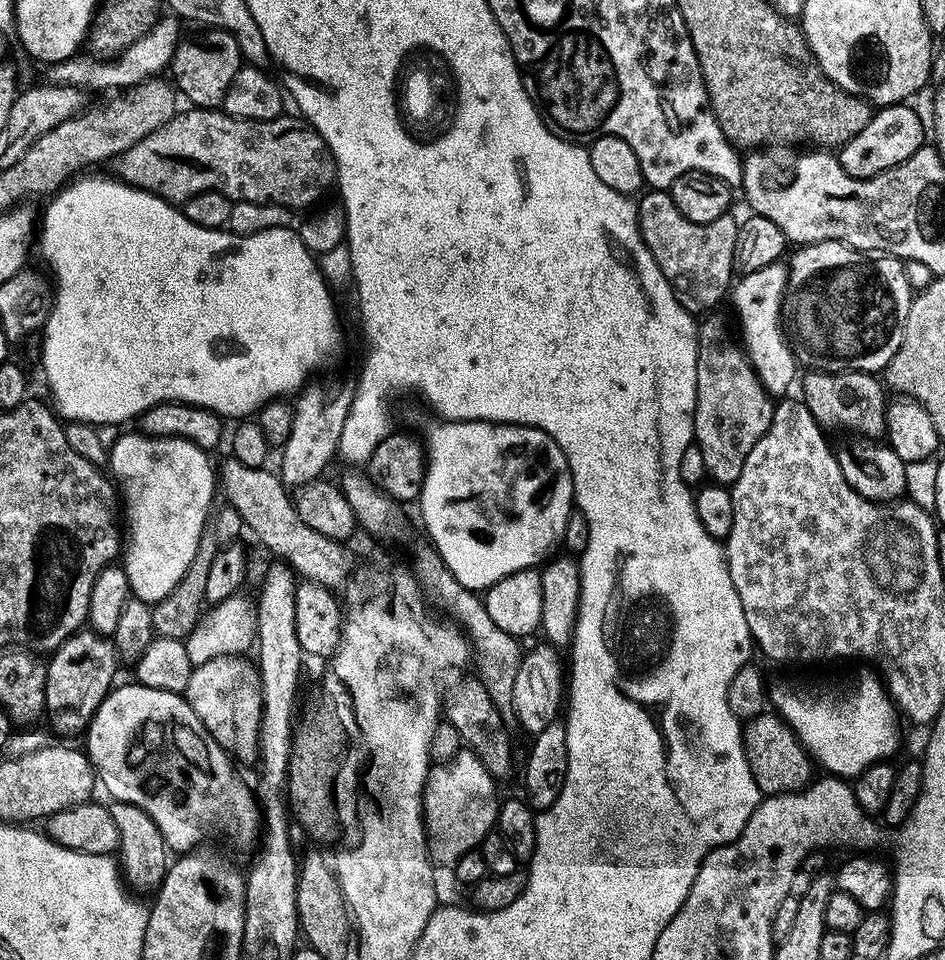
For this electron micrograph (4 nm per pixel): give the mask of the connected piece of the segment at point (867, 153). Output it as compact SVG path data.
M901 102L873 111L872 120L866 122L866 126L862 126L857 136L850 138L839 149L838 159L848 176L853 176L855 180L874 178L906 162L906 158L913 156L919 148L925 147L924 124L912 106L911 103Z

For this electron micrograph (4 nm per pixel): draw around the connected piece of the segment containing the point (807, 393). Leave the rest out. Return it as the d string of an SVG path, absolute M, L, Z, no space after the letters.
M808 370L803 373L798 384L799 388L804 405L808 407L810 414L814 414L821 428L825 430L841 428L842 431L848 432L844 434L865 436L867 440L880 440L887 433L886 414L890 402L888 398L884 398L886 388L879 375L871 372Z

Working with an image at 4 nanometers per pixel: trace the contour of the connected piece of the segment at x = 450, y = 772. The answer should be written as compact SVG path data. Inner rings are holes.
M461 750L452 760L433 763L424 784L424 831L433 865L455 866L467 854L479 849L497 825L497 781L472 751Z

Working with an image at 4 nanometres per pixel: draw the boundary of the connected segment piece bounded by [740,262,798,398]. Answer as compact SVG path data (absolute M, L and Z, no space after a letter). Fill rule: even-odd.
M780 262L768 264L762 269L762 277L763 276L765 284L764 292L752 292L749 294L748 300L741 302L740 308L744 313L741 314L740 320L745 324L744 332L746 335L753 336L756 340L768 340L768 344L747 345L748 361L752 364L752 367L756 369L757 374L760 376L760 381L764 384L764 389L767 390L773 398L780 398L787 393L784 391L786 391L792 383L793 387L798 380L798 372L796 376L796 368L798 369L796 355L792 352L785 333L781 331L777 324L777 301L783 297L786 287L785 265Z

